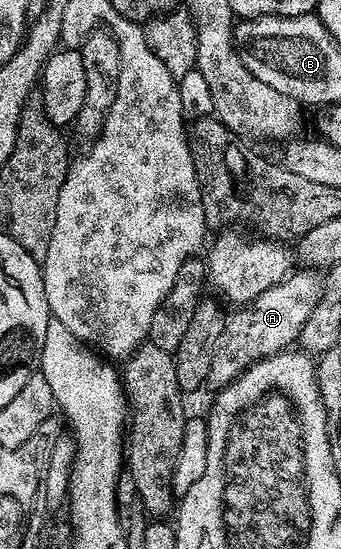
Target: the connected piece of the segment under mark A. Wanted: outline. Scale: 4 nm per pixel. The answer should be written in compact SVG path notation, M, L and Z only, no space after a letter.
M299 268L287 275L273 288L261 292L251 302L240 305L235 315L223 323L223 331L215 345L213 364L209 364L207 386L218 392L241 375L254 362L268 358L290 347L299 337L320 298L325 293L325 282L311 268Z

